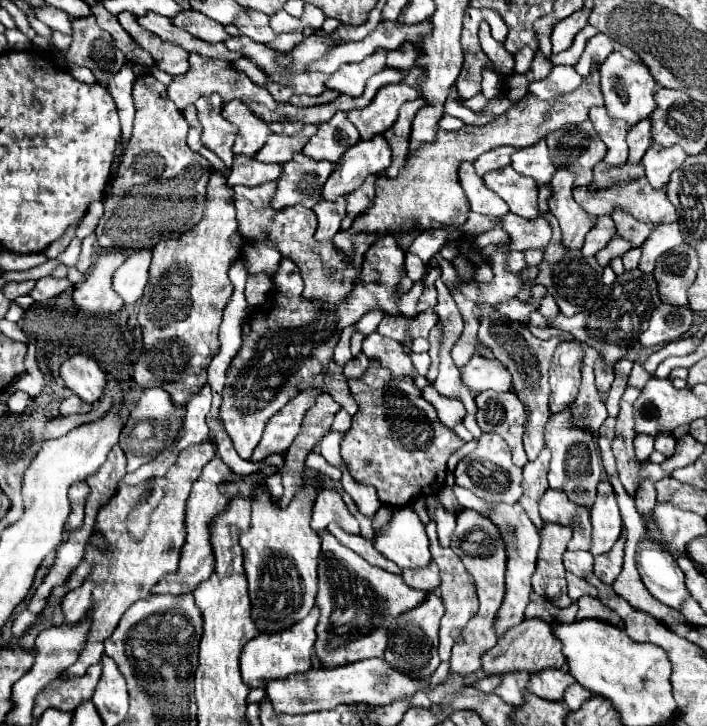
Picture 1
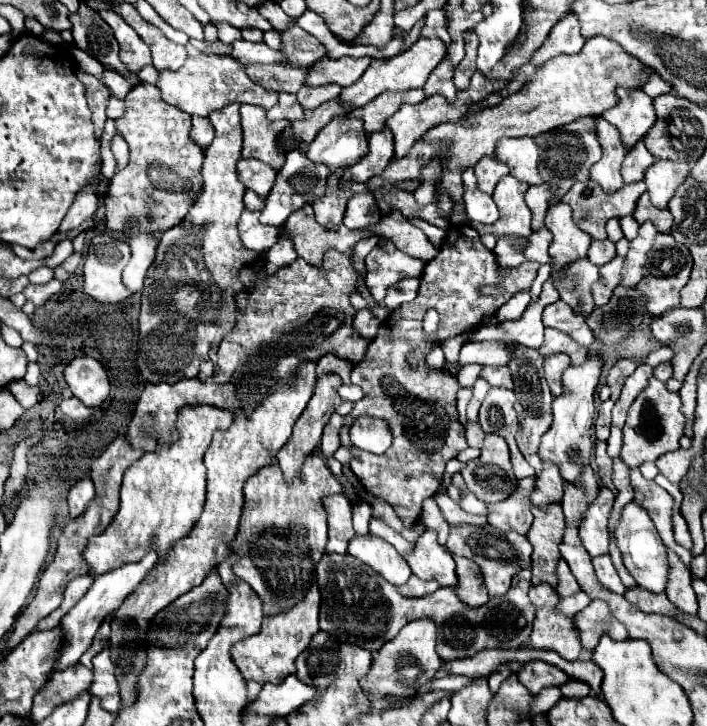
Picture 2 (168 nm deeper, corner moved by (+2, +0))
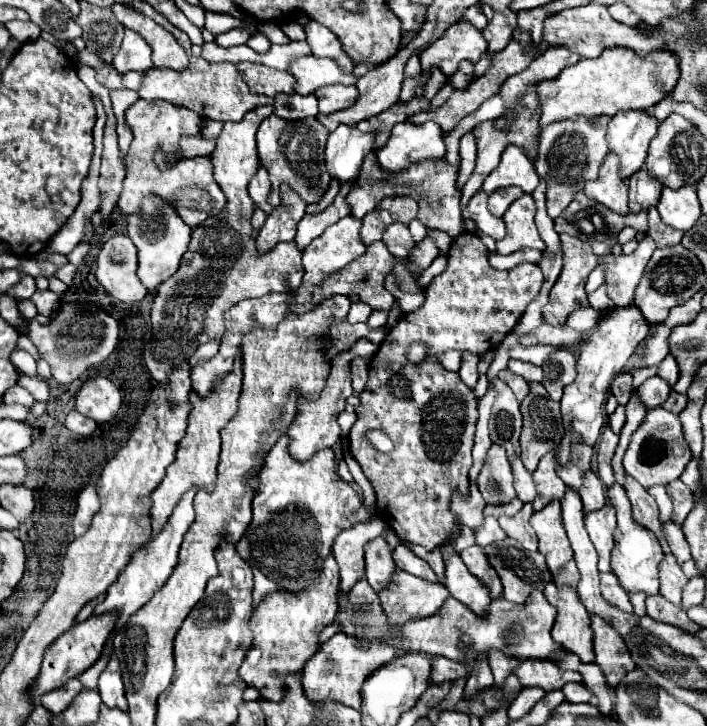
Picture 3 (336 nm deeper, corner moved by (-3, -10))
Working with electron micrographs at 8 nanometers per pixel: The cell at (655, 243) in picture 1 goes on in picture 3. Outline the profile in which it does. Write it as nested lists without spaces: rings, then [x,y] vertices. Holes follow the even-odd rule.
[[[644,236],[640,240],[636,252],[632,254],[620,254],[620,256],[604,256],[604,262],[608,264],[606,270],[606,286],[608,296],[616,306],[630,306],[634,302],[634,290],[642,278],[642,272],[656,250],[656,244],[650,236]]]

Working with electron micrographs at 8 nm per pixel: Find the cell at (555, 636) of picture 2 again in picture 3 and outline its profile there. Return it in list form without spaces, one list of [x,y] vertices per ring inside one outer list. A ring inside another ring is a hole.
[[[550,582],[544,588],[544,596],[558,610],[552,626],[554,642],[560,642],[562,650],[576,654],[582,662],[594,662],[590,614],[578,600],[576,590],[568,586],[558,588]]]

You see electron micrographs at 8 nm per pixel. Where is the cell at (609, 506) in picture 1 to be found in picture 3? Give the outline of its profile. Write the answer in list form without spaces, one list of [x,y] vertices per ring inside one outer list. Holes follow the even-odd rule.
[[[606,504],[602,510],[590,512],[584,518],[586,530],[590,534],[590,540],[600,556],[598,570],[610,572],[610,552],[614,548],[614,528],[616,528],[616,514],[610,504]]]

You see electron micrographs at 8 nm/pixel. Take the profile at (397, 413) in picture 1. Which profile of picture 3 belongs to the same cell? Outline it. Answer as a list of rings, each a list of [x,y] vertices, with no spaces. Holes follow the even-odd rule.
[[[460,234],[454,238],[448,250],[448,266],[436,276],[426,288],[426,302],[410,312],[400,316],[398,324],[392,326],[380,344],[378,352],[370,360],[368,382],[364,392],[360,394],[362,404],[356,408],[356,422],[348,434],[350,452],[354,460],[360,464],[364,476],[370,480],[376,492],[376,516],[382,518],[400,540],[410,544],[420,544],[428,550],[442,546],[452,540],[458,532],[458,520],[450,512],[450,494],[460,488],[468,490],[468,470],[472,466],[472,444],[476,430],[476,398],[474,392],[458,378],[456,372],[448,372],[436,360],[438,352],[448,350],[468,350],[468,352],[488,352],[496,348],[502,338],[516,326],[518,318],[524,314],[526,306],[538,296],[542,288],[544,276],[538,264],[518,264],[512,270],[496,270],[488,264],[488,250],[476,234]],[[414,342],[426,342],[428,358],[420,364],[414,364],[406,358],[406,350]],[[368,428],[384,428],[386,434],[394,440],[396,448],[392,454],[374,452],[364,442],[364,432]]]

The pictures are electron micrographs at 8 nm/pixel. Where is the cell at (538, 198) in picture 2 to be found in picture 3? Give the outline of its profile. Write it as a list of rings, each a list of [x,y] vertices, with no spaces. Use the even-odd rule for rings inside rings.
[[[580,192],[570,206],[562,212],[562,216],[558,220],[554,220],[554,230],[556,232],[566,232],[570,236],[582,238],[584,242],[588,242],[592,246],[592,252],[598,256],[604,256],[612,250],[612,246],[618,242],[616,236],[624,226],[632,226],[634,230],[646,232],[648,230],[648,222],[646,222],[646,212],[638,212],[638,214],[614,214],[612,210],[606,210],[606,206],[594,202],[592,198],[588,198],[584,192]]]

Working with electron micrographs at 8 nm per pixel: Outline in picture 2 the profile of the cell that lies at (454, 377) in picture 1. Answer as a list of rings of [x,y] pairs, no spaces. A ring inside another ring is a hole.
[[[467,422],[465,436],[469,447],[483,448],[485,434],[478,423]]]

